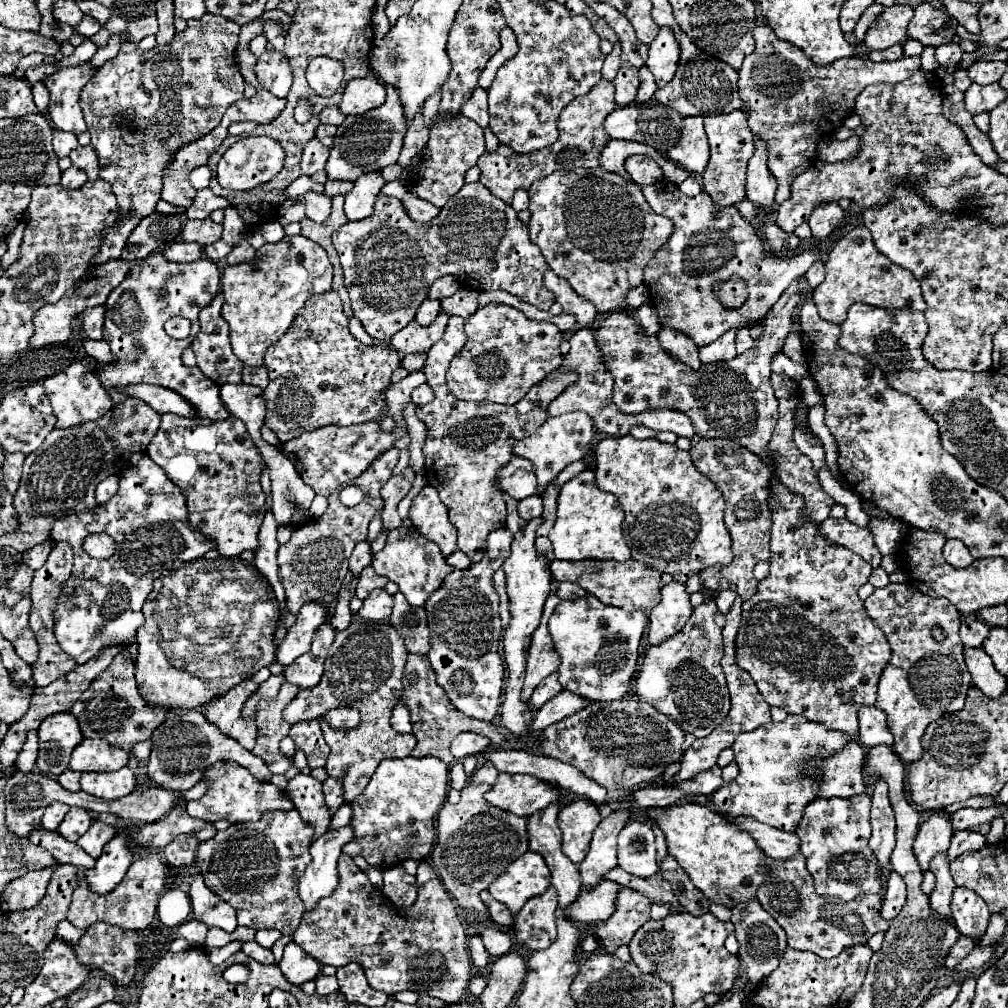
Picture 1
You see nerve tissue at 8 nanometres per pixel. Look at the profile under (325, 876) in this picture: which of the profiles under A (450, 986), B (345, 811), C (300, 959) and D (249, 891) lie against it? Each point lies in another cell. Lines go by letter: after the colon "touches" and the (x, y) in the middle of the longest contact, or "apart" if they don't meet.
A: touches (333, 889)
B: touches (339, 827)
C: apart
D: touches (302, 875)

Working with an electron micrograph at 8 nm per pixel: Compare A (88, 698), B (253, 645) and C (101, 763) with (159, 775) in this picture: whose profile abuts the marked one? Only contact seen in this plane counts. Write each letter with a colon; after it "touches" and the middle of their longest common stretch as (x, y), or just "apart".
A: touches (161, 723)
B: touches (185, 708)
C: apart

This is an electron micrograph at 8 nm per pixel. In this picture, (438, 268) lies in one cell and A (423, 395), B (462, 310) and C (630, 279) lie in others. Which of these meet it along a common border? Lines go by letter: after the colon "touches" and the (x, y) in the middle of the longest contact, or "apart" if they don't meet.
A: apart
B: touches (471, 288)
C: touches (538, 247)

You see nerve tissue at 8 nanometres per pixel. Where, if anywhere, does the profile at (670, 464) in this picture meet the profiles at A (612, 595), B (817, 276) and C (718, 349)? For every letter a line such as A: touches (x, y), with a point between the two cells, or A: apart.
A: touches (646, 565)
B: apart
C: apart

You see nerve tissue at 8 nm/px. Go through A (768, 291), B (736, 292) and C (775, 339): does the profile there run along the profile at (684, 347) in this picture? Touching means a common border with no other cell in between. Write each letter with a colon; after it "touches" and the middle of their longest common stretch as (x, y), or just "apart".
A: touches (682, 333)
B: apart
C: touches (676, 357)

